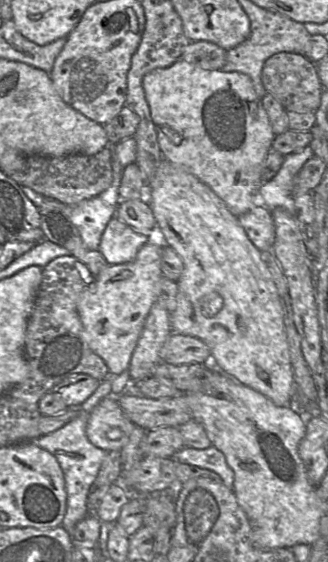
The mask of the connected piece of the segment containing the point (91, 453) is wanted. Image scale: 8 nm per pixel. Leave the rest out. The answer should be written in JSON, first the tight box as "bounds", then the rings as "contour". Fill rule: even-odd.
{"bounds":[34,370,132,539],"contour":[[[125,370],[122,373],[117,375],[111,375],[108,372],[108,376],[100,382],[98,388],[86,401],[84,401],[79,406],[69,407],[69,408],[78,408],[78,415],[74,419],[72,419],[70,422],[68,422],[58,430],[53,431],[44,436],[40,436],[38,439],[34,440],[39,447],[48,451],[56,458],[57,462],[59,463],[63,471],[64,480],[65,480],[65,491],[66,491],[66,512],[65,512],[64,519],[61,523],[61,526],[72,537],[72,539],[73,539],[73,531],[76,524],[81,520],[83,520],[88,515],[88,509],[87,509],[88,495],[97,478],[97,474],[99,472],[101,464],[108,453],[107,451],[94,446],[87,438],[86,426],[87,426],[90,412],[103,398],[107,396],[118,396],[123,392],[125,392],[126,390],[128,390],[128,388],[130,388],[131,385],[132,385],[132,380],[128,373],[128,370]]]}

